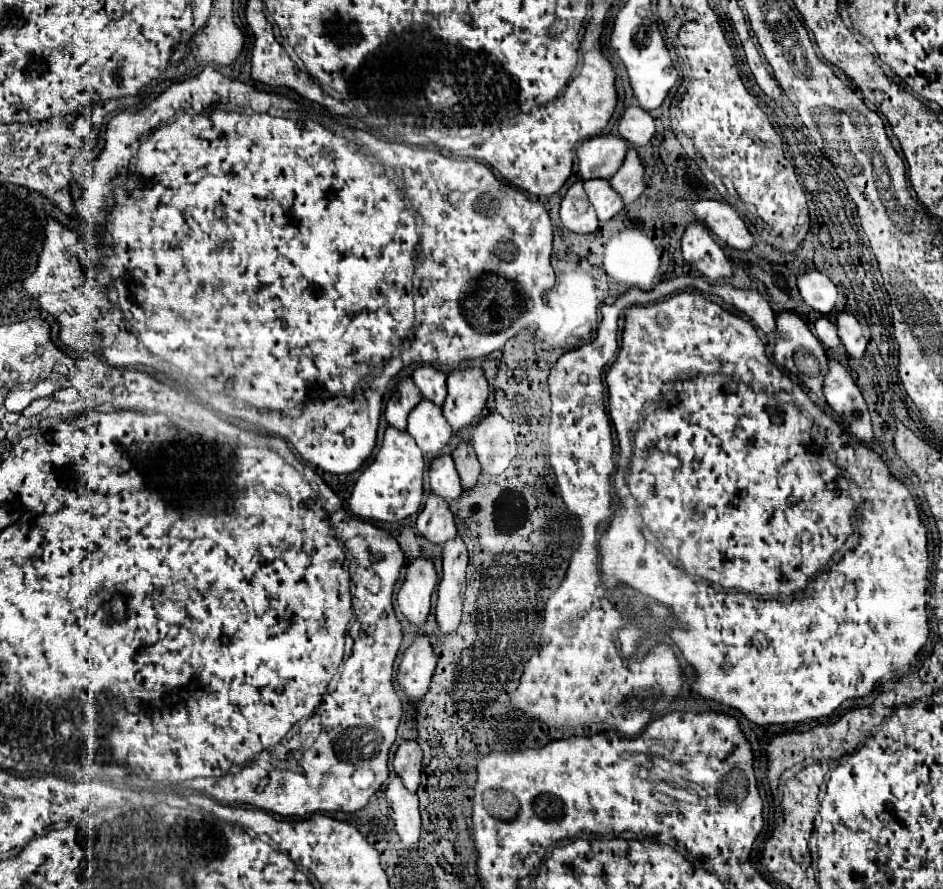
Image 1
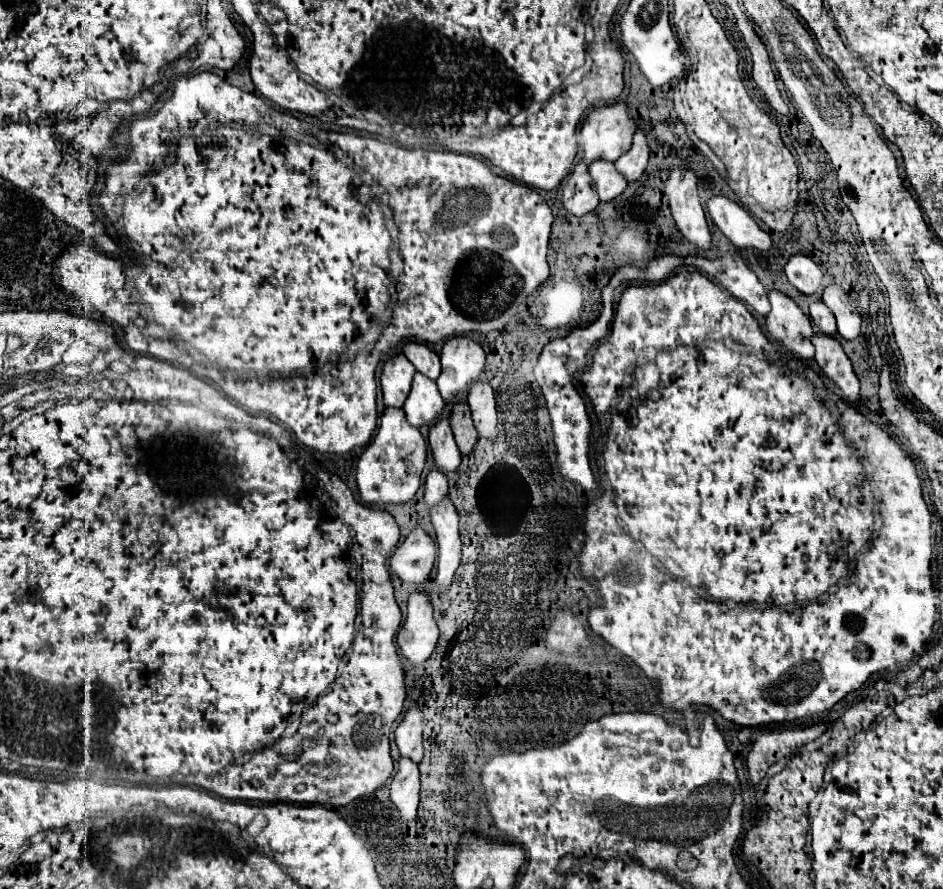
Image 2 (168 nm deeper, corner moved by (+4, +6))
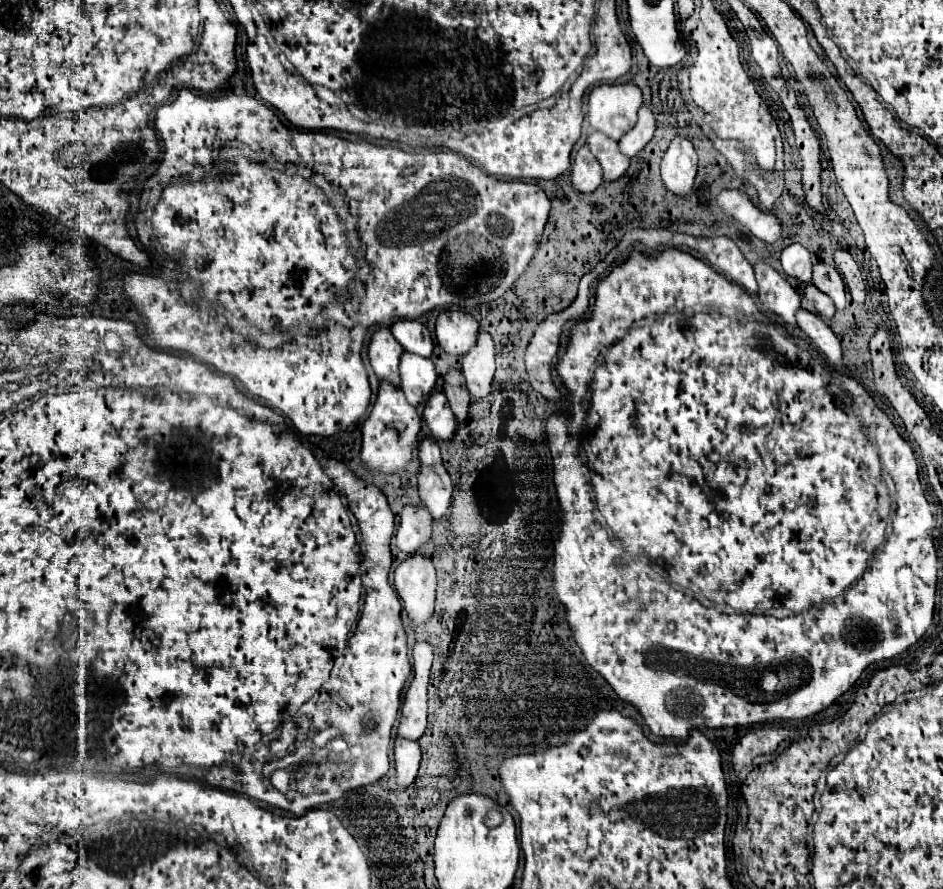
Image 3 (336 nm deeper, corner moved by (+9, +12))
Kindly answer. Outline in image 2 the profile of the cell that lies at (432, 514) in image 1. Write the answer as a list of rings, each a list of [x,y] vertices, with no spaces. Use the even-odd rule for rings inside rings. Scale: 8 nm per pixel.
[[[435,468],[425,478],[425,506],[433,508],[447,498],[447,478]]]

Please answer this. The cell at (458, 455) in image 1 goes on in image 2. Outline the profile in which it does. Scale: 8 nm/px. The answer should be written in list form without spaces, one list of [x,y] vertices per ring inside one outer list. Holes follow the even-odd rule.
[[[455,404],[449,422],[451,422],[451,430],[453,430],[453,436],[455,436],[459,452],[463,456],[471,454],[471,450],[477,444],[477,430],[473,426],[469,406],[467,404]]]

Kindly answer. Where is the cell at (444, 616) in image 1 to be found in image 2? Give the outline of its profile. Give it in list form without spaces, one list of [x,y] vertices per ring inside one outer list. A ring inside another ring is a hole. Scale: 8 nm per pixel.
[[[443,500],[443,504],[431,508],[431,522],[437,534],[437,586],[443,594],[451,582],[453,574],[461,564],[461,536],[459,536],[459,514],[451,500]]]

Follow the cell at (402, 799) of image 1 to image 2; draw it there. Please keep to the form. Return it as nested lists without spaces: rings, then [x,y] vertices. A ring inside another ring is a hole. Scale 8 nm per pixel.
[[[409,758],[399,760],[397,774],[393,776],[391,784],[391,802],[401,814],[401,820],[405,824],[411,824],[417,818],[417,806],[419,806],[419,768]]]

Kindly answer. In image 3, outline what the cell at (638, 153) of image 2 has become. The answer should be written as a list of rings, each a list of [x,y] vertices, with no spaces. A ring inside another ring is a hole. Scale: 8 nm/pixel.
[[[642,104],[642,108],[638,110],[638,122],[636,122],[636,126],[620,138],[620,150],[626,156],[630,156],[630,158],[636,156],[652,140],[654,130],[656,130],[654,114],[652,114],[652,110],[646,104]]]

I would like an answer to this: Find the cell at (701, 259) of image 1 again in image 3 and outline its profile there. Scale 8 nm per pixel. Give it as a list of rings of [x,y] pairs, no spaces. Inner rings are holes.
[[[676,136],[670,142],[670,148],[666,150],[660,166],[666,188],[678,196],[688,194],[694,184],[696,162],[698,158],[692,142],[686,136]]]

